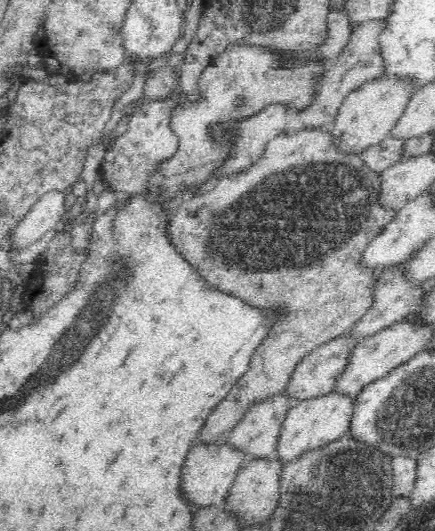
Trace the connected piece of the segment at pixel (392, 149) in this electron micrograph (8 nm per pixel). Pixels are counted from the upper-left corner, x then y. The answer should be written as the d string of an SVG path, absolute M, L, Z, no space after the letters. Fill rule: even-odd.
M388 135L379 144L363 150L359 158L368 169L379 174L394 163L401 161L400 153L402 152L402 147L403 139L395 139Z

